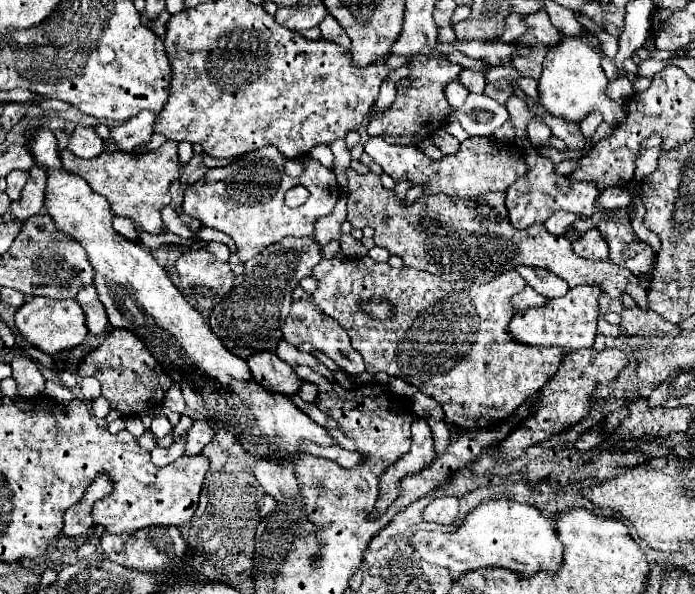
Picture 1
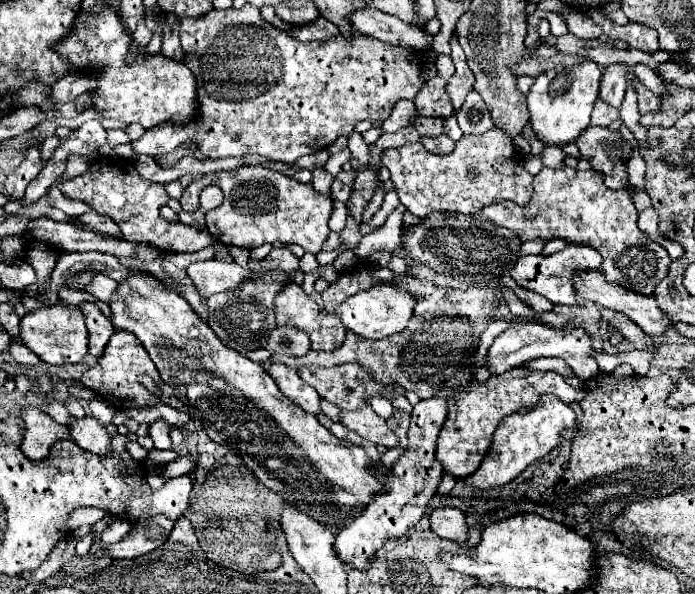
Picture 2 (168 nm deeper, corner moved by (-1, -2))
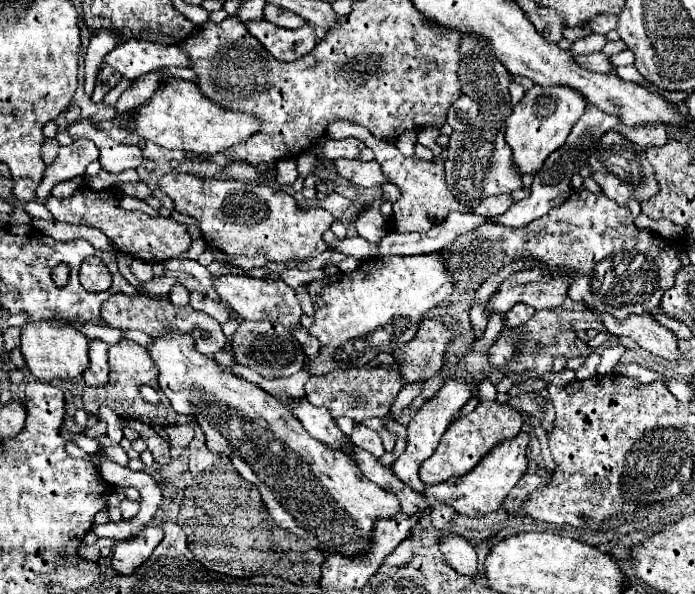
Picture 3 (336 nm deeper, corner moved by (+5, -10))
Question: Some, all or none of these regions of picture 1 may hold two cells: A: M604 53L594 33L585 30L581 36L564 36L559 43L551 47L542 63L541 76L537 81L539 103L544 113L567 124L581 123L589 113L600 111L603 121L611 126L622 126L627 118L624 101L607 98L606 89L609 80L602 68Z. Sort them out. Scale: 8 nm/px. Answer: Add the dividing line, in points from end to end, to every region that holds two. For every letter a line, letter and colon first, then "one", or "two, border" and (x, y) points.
A: one

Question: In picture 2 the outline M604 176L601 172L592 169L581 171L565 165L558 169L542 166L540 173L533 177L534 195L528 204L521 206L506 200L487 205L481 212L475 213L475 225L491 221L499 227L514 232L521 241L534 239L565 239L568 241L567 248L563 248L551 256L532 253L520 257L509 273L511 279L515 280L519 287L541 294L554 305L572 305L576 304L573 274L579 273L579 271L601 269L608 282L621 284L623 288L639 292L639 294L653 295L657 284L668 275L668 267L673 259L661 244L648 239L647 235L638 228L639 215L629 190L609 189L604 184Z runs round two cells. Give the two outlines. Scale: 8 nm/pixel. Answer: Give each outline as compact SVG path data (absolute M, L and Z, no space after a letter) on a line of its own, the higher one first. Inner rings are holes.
M562 165L558 169L543 167L539 174L533 177L534 195L524 206L506 200L497 204L487 205L481 212L475 213L475 225L482 225L487 221L499 227L506 228L519 236L521 241L534 239L565 239L568 243L590 245L592 249L602 255L601 271L611 283L621 284L633 292L643 295L653 295L657 284L668 275L669 264L672 258L661 244L648 239L645 233L638 228L639 215L633 204L629 190L612 190L604 184L604 177L597 170L577 170Z
M568 243L567 248L545 256L541 253L532 253L531 255L523 255L516 261L515 266L510 269L509 276L519 284L532 290L552 304L572 305L576 304L576 292L573 284L573 274L579 271L593 271L601 269L602 255L598 251L592 249L590 245L580 245L578 243Z

